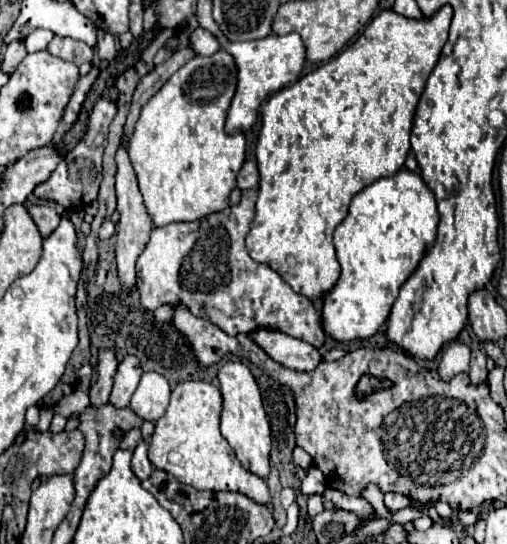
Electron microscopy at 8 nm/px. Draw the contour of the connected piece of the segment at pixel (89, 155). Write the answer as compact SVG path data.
M106 99L96 101L84 139L70 153L66 153L64 161L56 167L56 171L50 175L50 179L40 183L34 189L34 195L38 199L54 201L70 211L70 209L86 207L88 203L92 203L98 197L98 187L102 181L102 153L104 153L104 145L106 145L106 137L108 137L108 125L112 123L114 115L116 115L116 103L106 101Z

